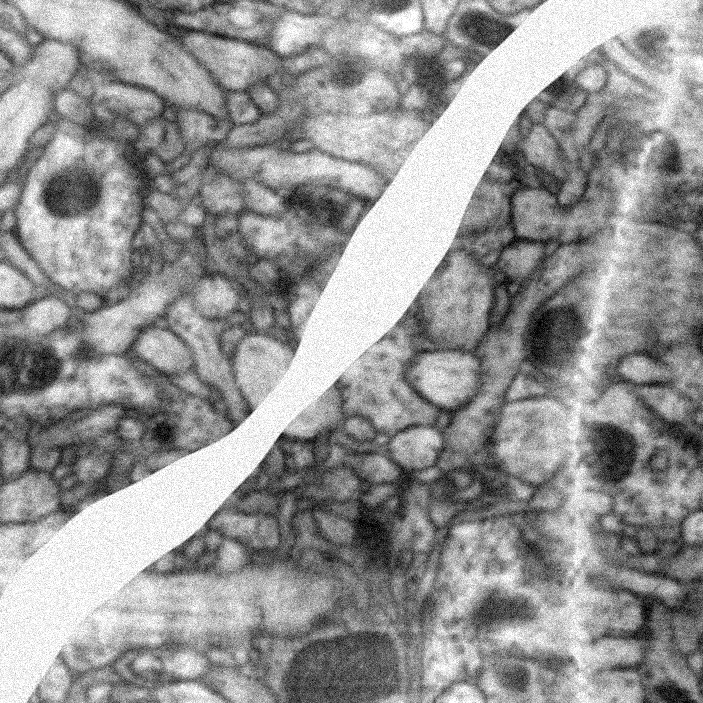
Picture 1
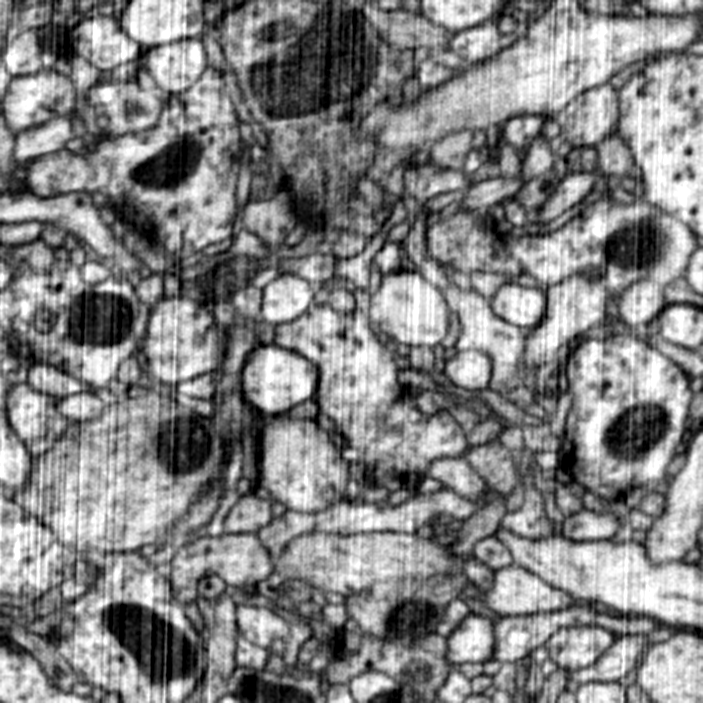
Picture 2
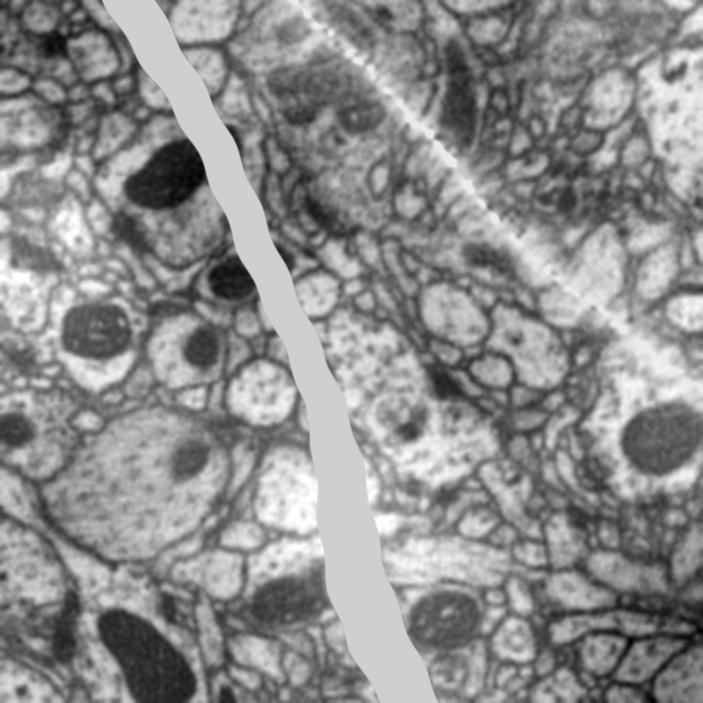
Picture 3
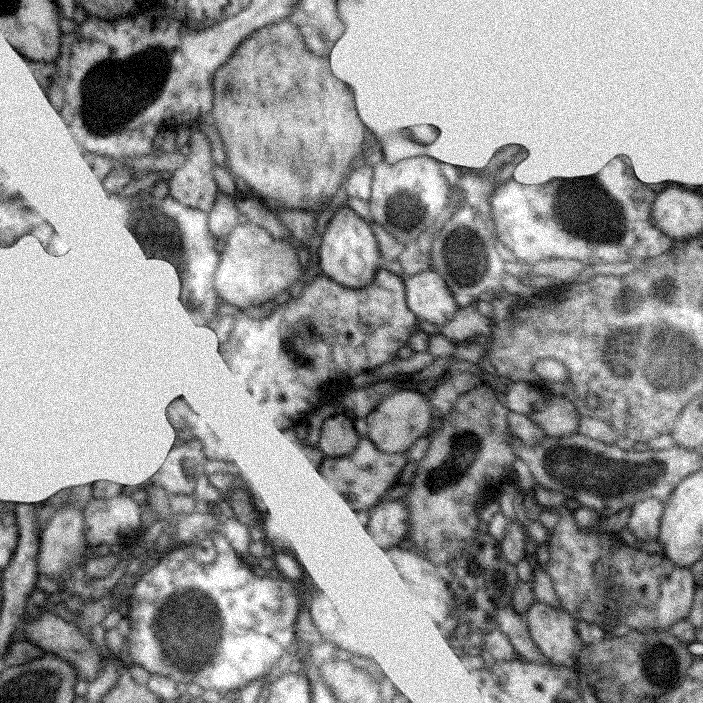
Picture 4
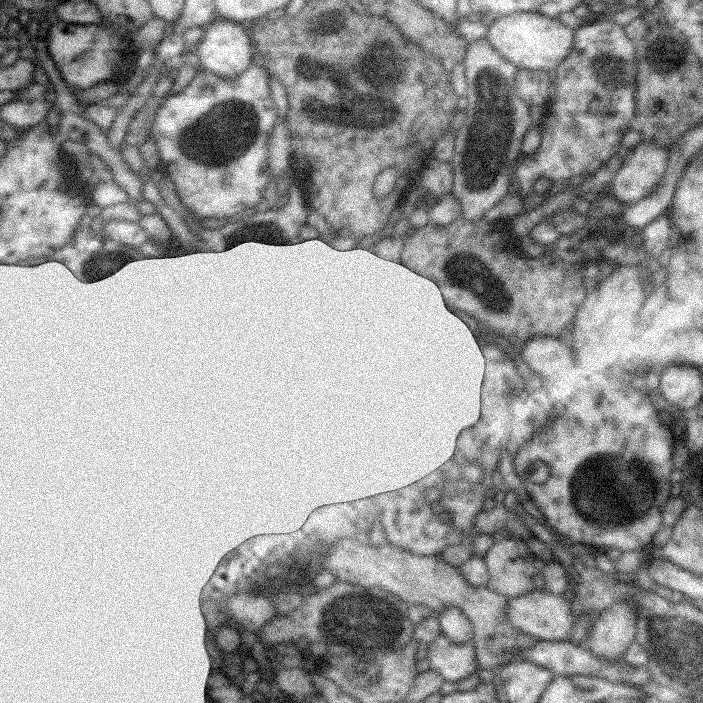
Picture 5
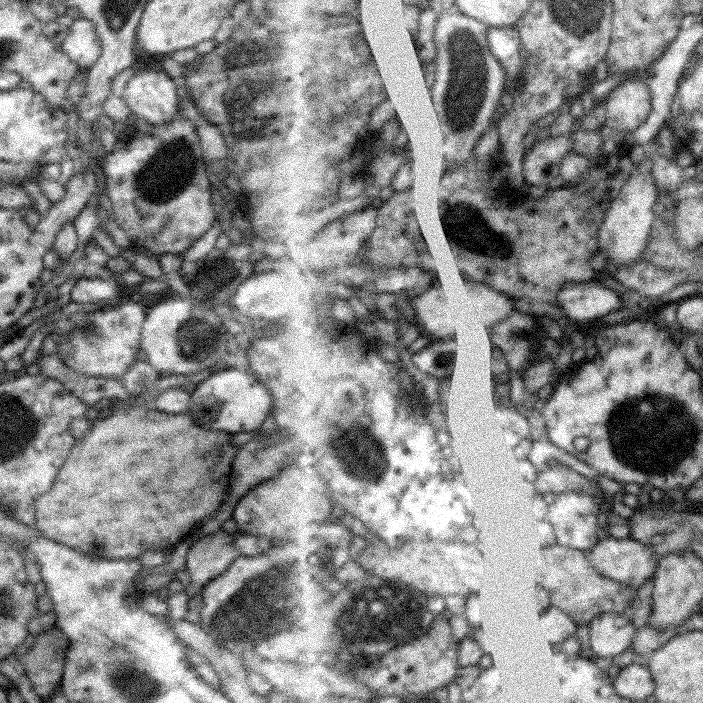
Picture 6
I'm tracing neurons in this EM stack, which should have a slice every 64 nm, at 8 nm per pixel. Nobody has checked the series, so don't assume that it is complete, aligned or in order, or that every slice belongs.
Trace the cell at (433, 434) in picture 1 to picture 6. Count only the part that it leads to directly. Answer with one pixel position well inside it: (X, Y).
(264, 298)

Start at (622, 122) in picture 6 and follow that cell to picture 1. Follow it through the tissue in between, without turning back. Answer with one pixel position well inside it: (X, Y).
(26, 498)

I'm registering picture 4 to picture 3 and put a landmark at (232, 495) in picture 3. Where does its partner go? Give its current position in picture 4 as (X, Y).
(264, 206)

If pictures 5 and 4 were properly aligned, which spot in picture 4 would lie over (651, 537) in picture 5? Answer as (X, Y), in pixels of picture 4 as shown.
(139, 666)

